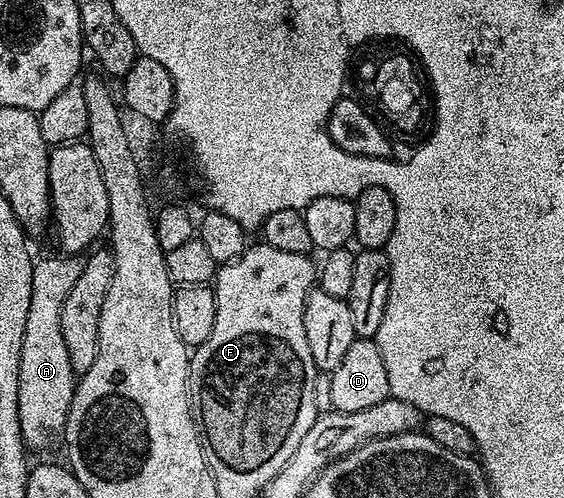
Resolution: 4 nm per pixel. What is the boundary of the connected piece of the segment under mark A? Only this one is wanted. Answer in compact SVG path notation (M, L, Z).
M71 254L59 258L38 259L33 266L31 303L23 334L21 369L19 370L19 422L26 445L44 440L45 432L64 429L73 401L75 373L63 342L61 314L63 302L86 265L85 256Z

